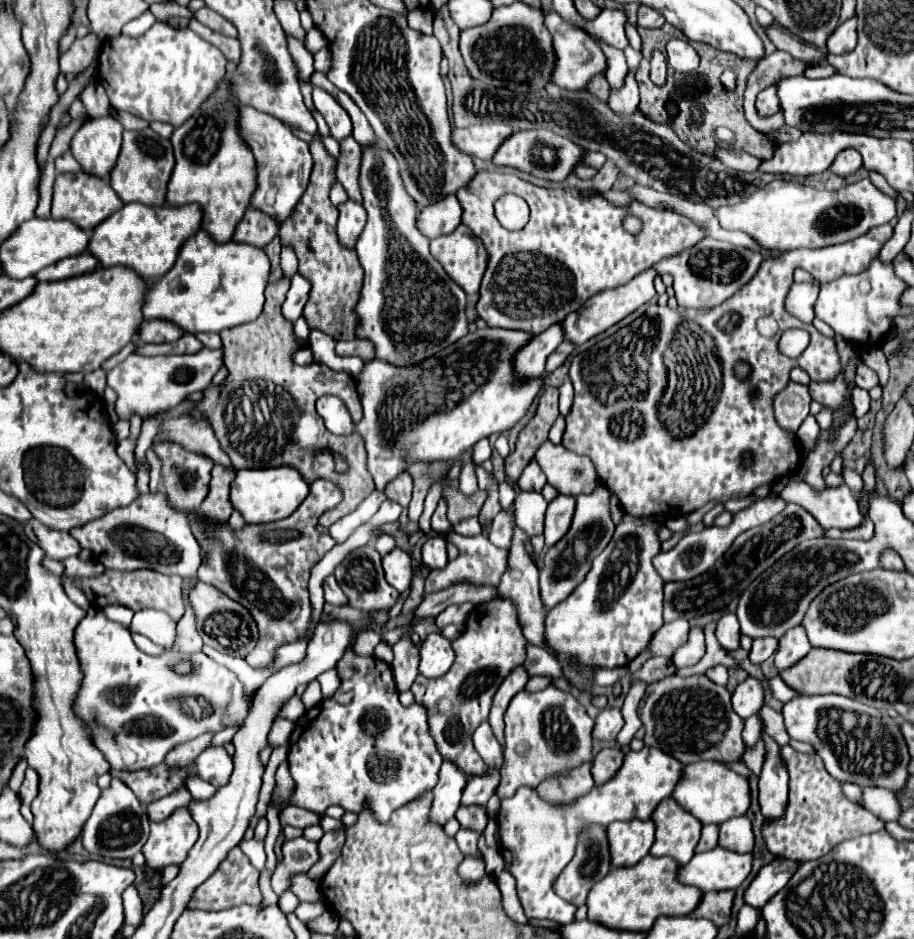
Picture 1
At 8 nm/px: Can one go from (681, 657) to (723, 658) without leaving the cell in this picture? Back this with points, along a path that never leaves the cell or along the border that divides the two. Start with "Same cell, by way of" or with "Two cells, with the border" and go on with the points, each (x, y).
Two cells, with the border (679, 668), (686, 668), (697, 665), (702, 660), (702, 657), (704, 657), (704, 655), (706, 654), (706, 636), (704, 633), (704, 629)

